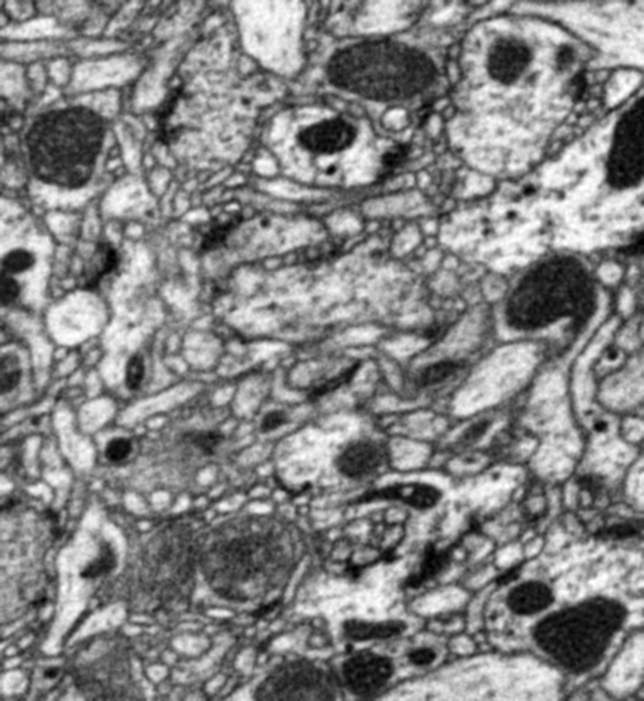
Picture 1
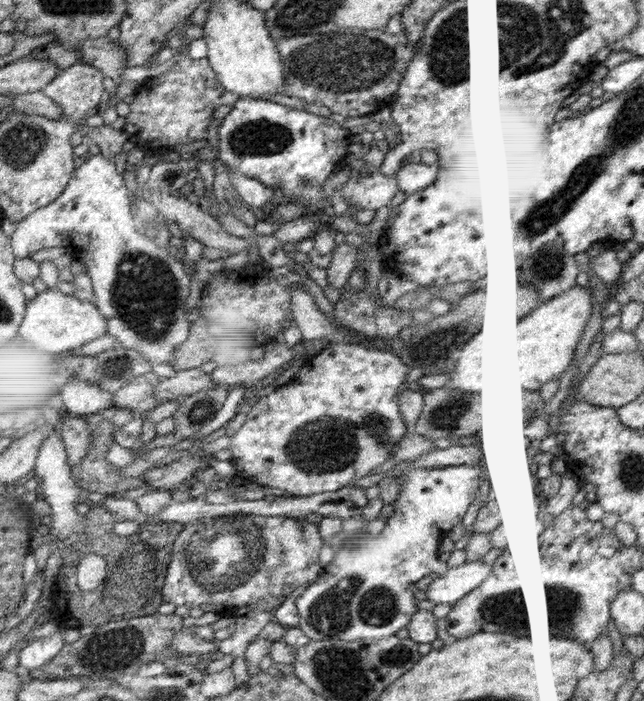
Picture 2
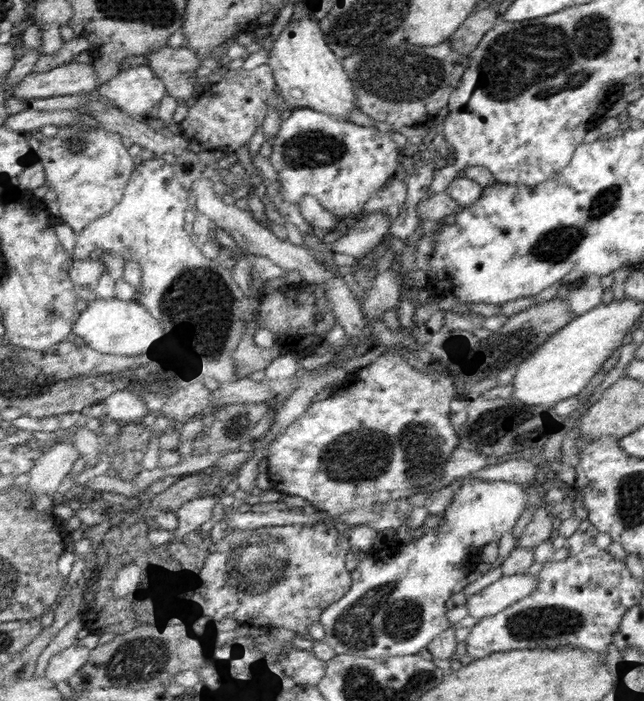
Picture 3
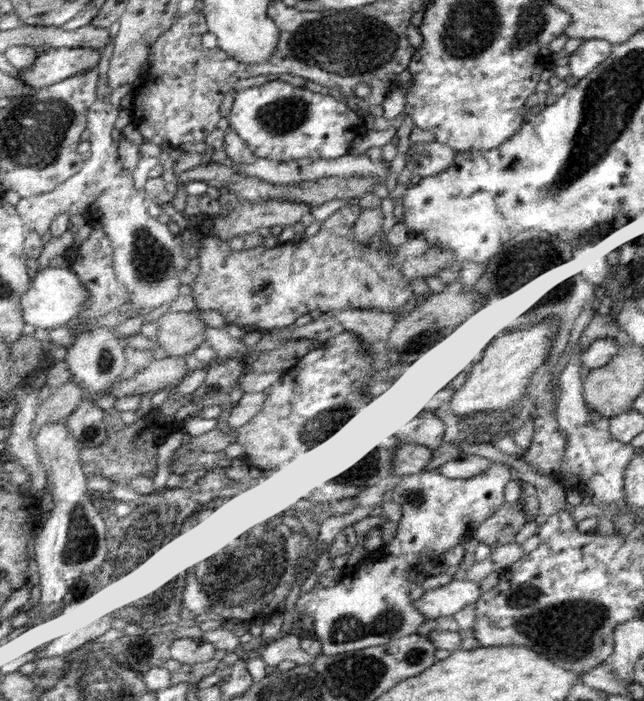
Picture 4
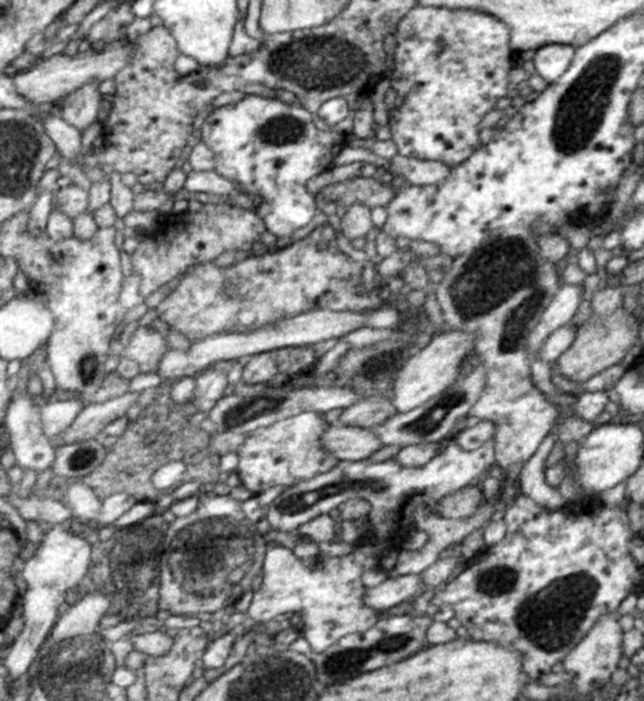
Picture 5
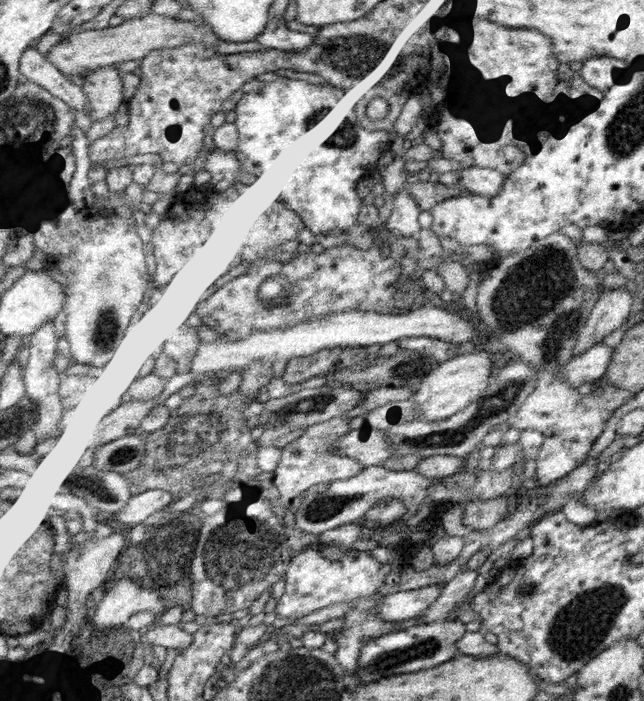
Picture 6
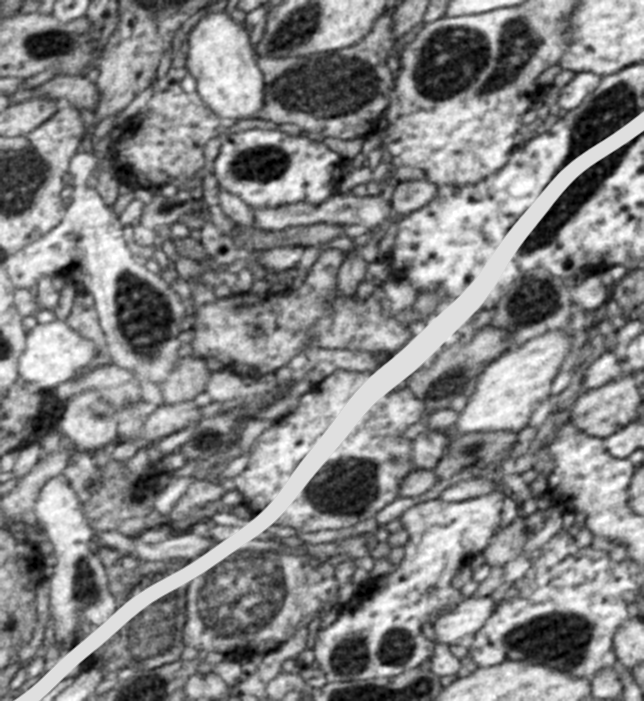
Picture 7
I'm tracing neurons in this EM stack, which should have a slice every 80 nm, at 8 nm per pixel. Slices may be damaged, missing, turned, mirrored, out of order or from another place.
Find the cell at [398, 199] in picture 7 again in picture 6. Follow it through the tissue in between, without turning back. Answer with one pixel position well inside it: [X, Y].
[480, 181]

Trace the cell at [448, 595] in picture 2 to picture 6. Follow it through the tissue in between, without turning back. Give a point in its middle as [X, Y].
[398, 606]

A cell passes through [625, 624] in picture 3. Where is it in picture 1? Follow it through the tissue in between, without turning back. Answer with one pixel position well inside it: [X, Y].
[625, 675]

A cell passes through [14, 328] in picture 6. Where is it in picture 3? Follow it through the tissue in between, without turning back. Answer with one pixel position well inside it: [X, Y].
[113, 327]

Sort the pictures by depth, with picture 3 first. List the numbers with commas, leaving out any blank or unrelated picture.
3, 2, 7, 4, 1, 5, 6

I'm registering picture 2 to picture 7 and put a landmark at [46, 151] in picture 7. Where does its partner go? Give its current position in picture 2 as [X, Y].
[58, 111]

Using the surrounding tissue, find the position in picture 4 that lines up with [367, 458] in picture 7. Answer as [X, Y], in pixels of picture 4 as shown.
[353, 403]

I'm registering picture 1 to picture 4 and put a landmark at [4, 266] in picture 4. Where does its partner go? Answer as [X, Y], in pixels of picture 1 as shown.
[35, 286]

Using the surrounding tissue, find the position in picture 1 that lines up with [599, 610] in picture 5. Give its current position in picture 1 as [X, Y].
[630, 634]

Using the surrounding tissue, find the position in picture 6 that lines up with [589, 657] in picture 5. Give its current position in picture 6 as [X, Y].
[610, 669]

